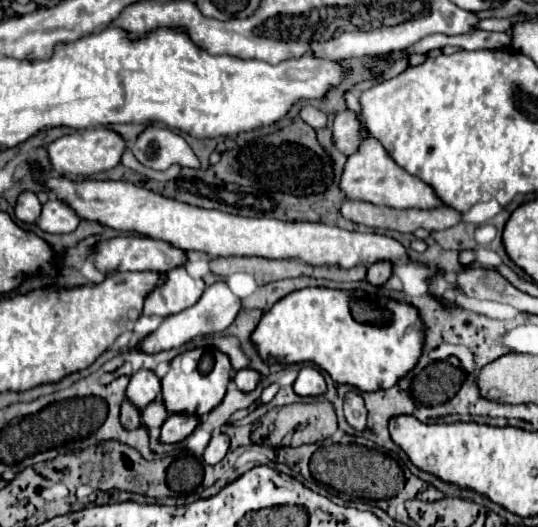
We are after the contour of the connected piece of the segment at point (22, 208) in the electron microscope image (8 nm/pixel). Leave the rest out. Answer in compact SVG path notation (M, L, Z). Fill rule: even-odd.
M26 191L18 197L18 203L16 203L16 217L22 221L22 223L34 223L38 217L40 217L40 201L34 193Z

